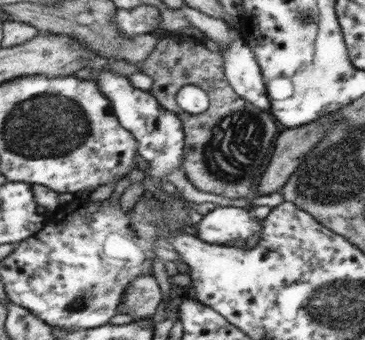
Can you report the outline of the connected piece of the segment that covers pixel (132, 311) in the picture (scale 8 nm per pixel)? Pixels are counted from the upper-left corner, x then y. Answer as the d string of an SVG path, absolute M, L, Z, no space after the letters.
M139 275L125 289L117 313L128 313L133 319L151 319L164 299L153 275Z

